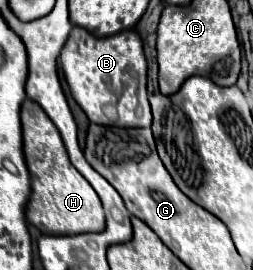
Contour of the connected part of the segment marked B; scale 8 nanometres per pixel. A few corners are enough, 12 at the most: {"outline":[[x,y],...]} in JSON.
{"outline":[[73,27],[61,65],[91,123],[151,127],[141,37]]}

